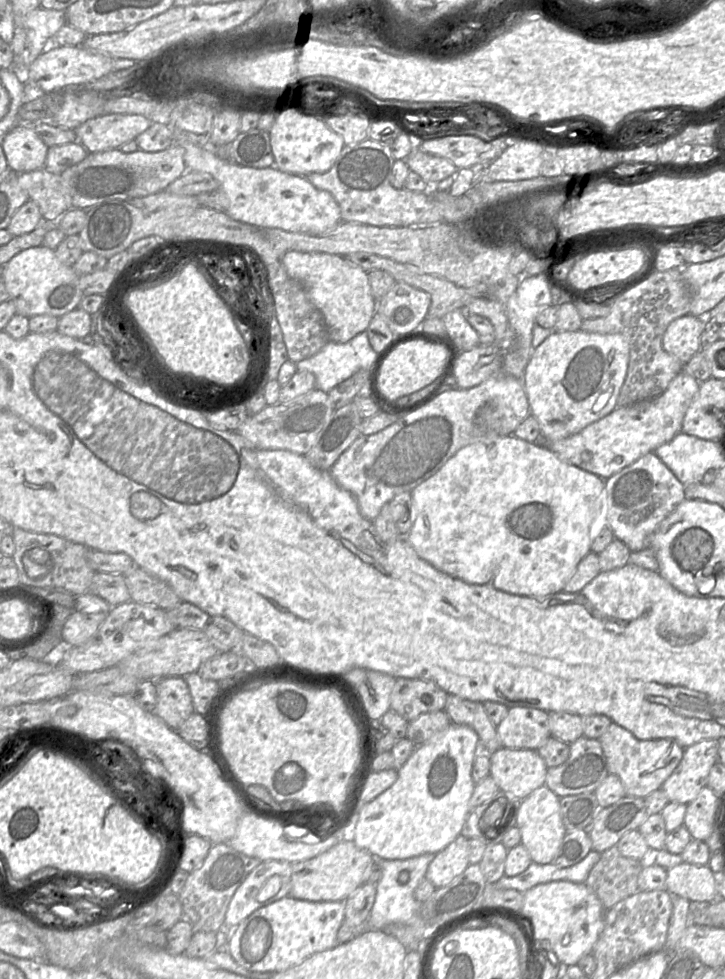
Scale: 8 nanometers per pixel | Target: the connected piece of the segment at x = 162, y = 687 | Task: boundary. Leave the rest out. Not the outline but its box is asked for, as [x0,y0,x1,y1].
[154,677,195,729]

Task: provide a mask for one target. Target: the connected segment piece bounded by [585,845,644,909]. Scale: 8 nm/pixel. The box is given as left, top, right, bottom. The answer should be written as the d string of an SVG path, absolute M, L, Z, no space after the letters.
M617 845L601 853L586 879L586 885L598 897L605 909L637 893L638 877L644 860L623 856Z

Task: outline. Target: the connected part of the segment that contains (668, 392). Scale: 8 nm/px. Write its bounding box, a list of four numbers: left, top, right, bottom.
[537,369,699,479]

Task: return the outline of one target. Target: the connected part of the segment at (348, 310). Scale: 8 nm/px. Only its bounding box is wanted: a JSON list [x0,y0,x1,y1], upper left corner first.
[282,250,377,343]

